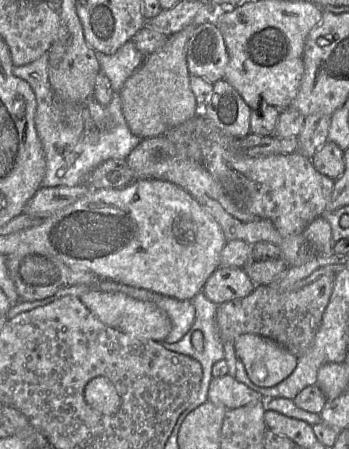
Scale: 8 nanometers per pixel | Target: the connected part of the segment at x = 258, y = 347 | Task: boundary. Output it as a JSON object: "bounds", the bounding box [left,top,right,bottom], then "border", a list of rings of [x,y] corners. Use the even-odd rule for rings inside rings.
{"bounds":[233,334,298,388],"border":[[[242,334],[233,345],[250,380],[260,387],[269,388],[281,383],[298,363],[298,358],[287,349],[257,334]]]}

